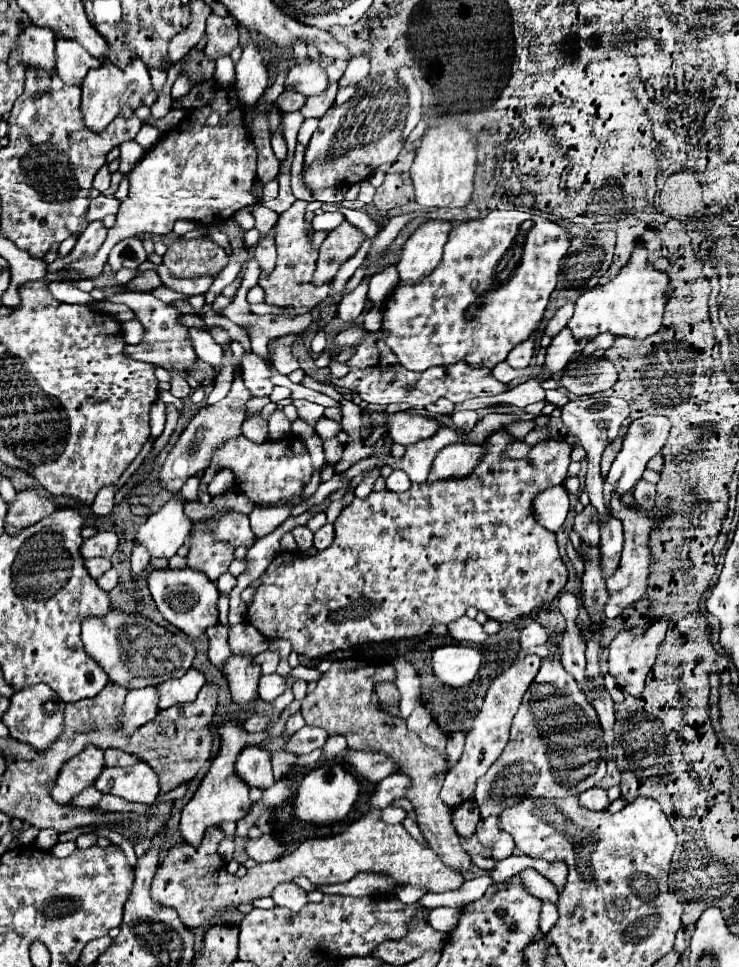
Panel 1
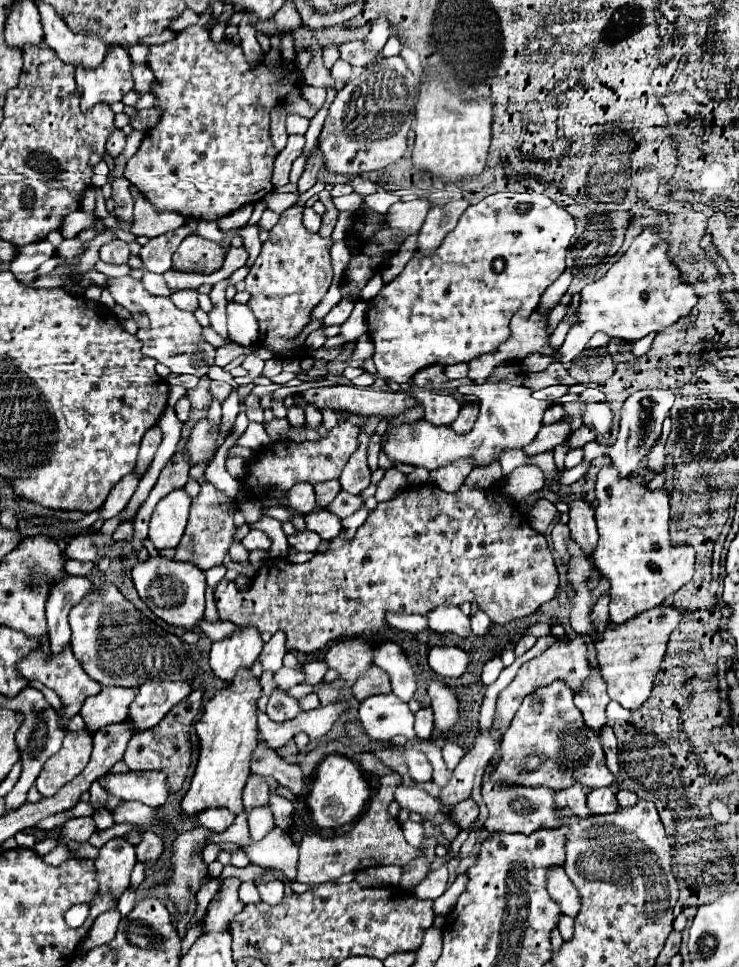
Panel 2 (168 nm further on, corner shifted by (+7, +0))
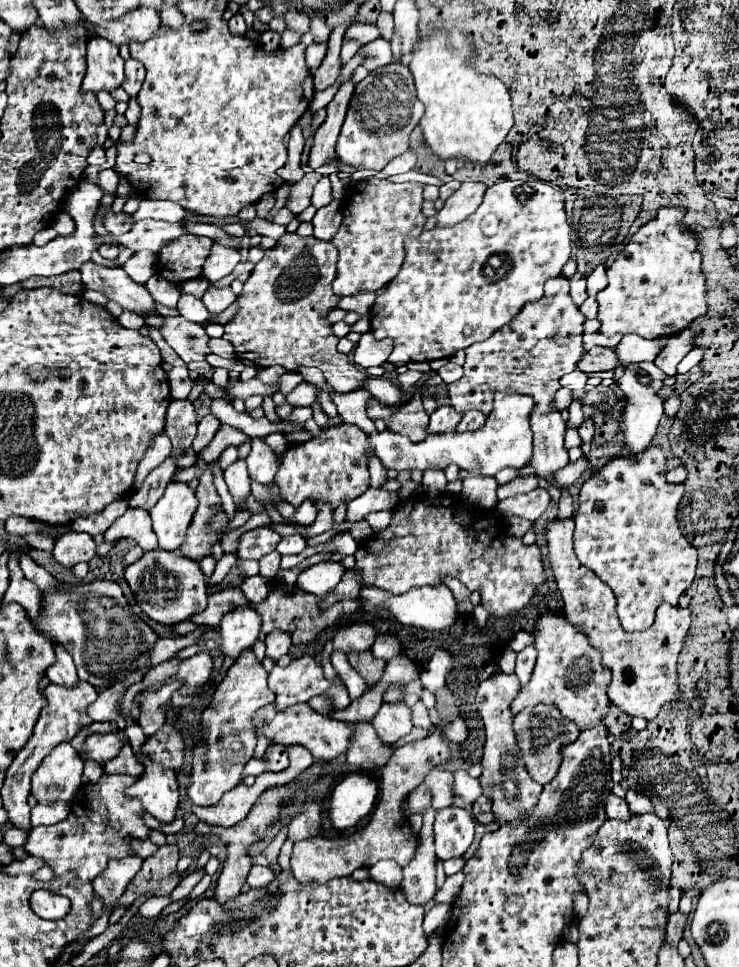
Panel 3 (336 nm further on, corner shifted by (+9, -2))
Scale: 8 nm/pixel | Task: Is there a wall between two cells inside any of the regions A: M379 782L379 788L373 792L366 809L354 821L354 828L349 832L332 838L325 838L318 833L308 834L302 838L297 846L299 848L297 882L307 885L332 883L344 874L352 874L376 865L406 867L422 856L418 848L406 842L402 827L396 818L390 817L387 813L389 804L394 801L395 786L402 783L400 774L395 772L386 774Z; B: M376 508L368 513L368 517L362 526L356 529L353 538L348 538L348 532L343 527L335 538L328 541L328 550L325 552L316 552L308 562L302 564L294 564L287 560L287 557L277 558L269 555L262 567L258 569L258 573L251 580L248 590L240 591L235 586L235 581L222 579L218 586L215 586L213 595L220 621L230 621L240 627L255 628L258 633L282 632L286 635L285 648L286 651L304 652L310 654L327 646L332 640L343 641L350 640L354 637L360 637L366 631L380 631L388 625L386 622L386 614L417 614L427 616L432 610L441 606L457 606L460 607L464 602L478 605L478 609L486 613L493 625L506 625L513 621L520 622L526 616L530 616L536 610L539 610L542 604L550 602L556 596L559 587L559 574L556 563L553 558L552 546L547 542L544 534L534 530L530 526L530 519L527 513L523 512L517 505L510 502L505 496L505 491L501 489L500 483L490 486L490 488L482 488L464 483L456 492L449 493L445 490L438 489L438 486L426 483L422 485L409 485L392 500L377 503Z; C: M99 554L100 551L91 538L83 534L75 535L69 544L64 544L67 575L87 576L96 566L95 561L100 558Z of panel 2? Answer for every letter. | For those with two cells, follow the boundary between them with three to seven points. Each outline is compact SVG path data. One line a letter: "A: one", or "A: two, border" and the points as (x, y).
A: one
B: one
C: two, border (67, 559), (81, 560), (94, 561)

